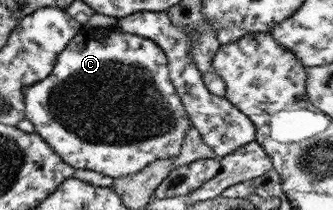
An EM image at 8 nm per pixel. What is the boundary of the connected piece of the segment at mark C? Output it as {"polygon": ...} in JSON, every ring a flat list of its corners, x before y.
{"polygon":[[83,27,72,38,66,49,58,54,56,65,50,75,25,89,25,111,26,118,35,126,35,133,43,141,46,141,67,165,76,170,96,171,113,178,139,173,154,161,176,158,181,153,187,131,193,128,192,121,175,90,174,84,171,82,164,50,155,41,133,33,122,32,117,27,102,29]]}

